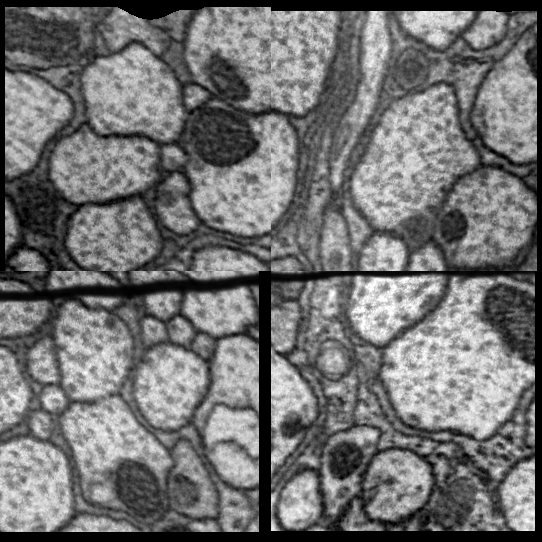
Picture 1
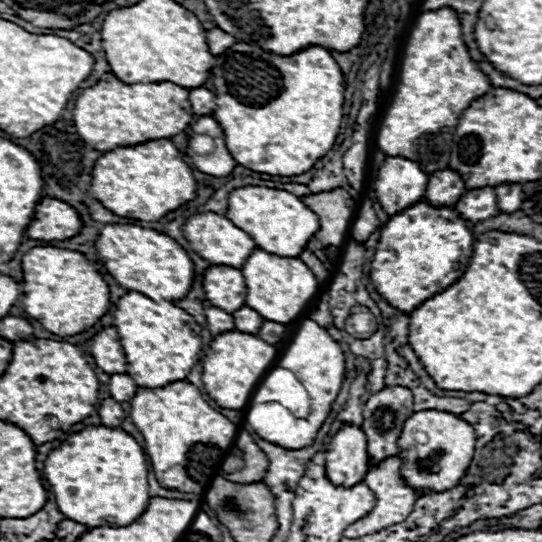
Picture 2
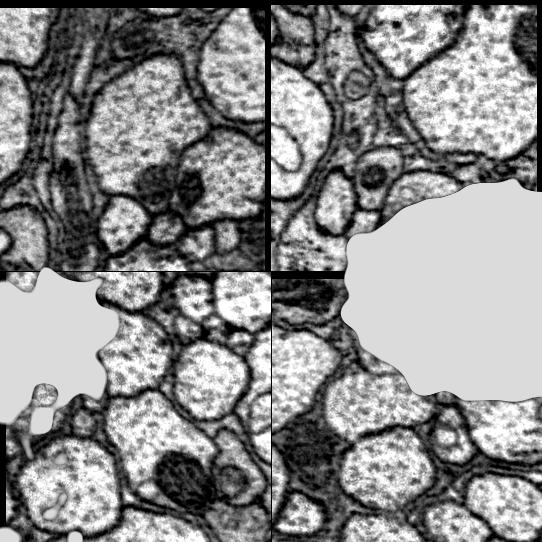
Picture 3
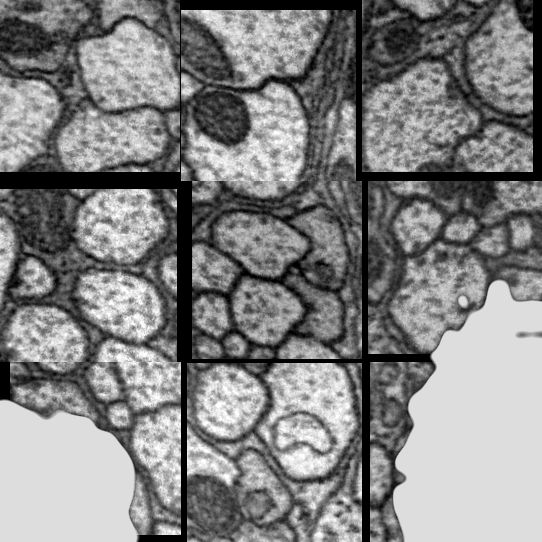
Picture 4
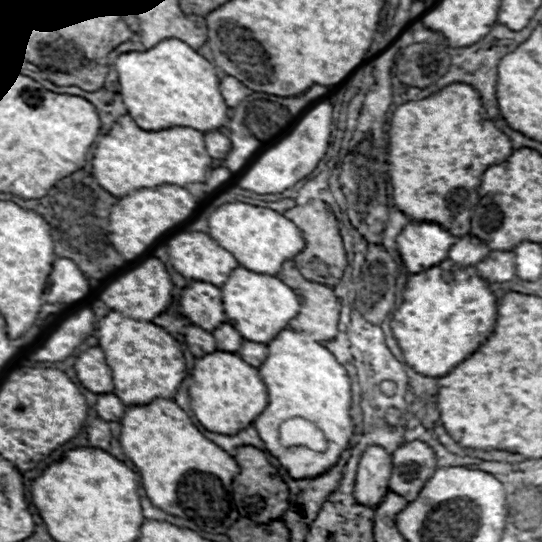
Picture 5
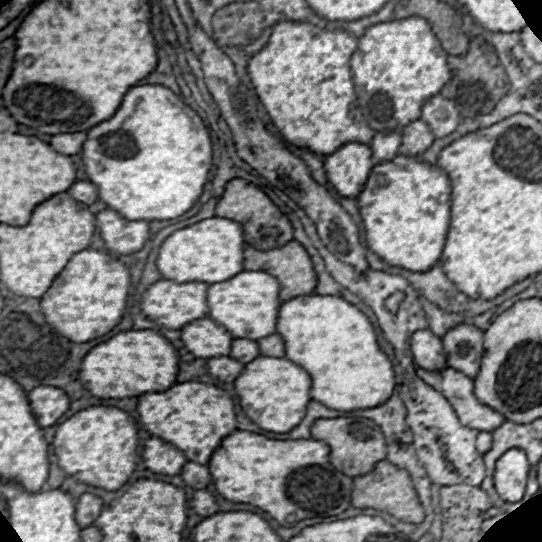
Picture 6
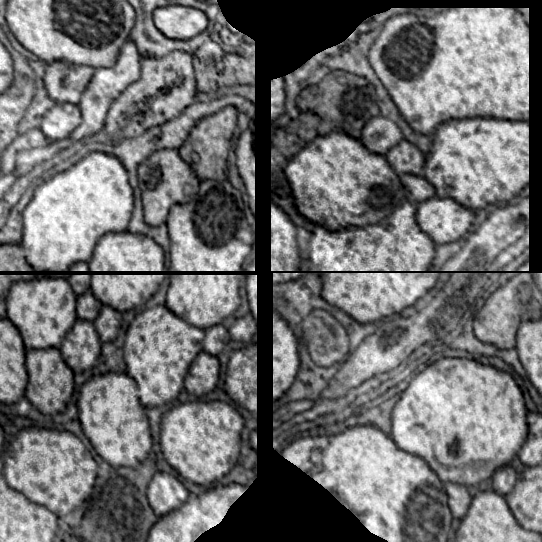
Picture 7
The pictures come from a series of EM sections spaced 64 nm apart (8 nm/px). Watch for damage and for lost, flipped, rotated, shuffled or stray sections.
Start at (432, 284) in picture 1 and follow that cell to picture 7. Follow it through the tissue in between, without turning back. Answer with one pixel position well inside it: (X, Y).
(474, 161)

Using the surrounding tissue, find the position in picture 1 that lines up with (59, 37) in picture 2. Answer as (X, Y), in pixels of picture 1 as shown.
(38, 79)

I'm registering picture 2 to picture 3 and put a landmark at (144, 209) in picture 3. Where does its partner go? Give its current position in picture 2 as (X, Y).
(422, 175)

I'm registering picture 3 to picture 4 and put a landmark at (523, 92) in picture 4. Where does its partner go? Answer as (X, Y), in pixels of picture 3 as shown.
(251, 103)

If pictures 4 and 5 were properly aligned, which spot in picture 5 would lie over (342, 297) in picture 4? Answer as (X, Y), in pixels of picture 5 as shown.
(341, 301)

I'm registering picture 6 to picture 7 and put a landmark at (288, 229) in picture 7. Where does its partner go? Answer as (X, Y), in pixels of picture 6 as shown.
(359, 17)

